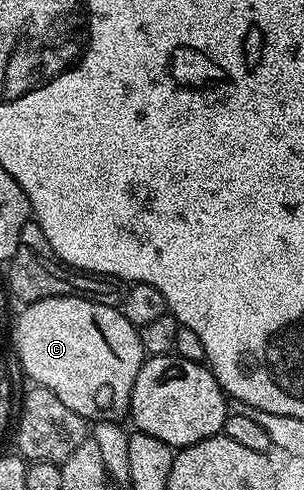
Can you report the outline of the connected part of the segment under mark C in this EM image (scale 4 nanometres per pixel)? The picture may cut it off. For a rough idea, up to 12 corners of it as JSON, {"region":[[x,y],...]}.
{"region":[[48,296],[33,373],[87,422],[124,421],[147,359],[120,308]]}

